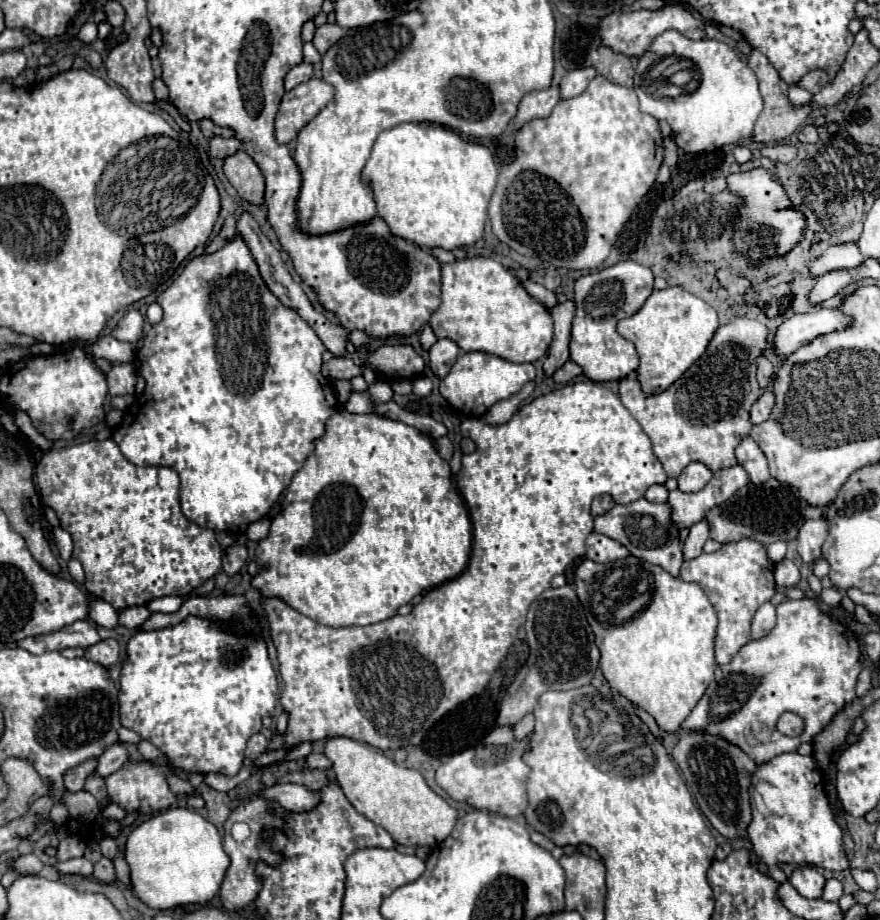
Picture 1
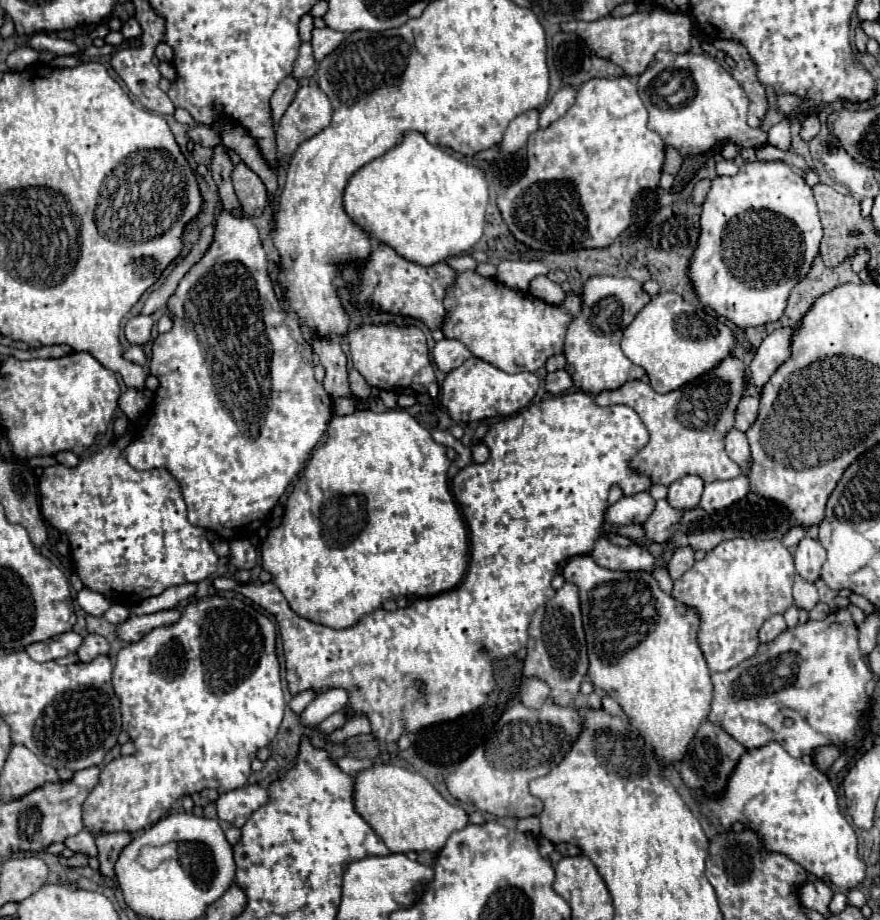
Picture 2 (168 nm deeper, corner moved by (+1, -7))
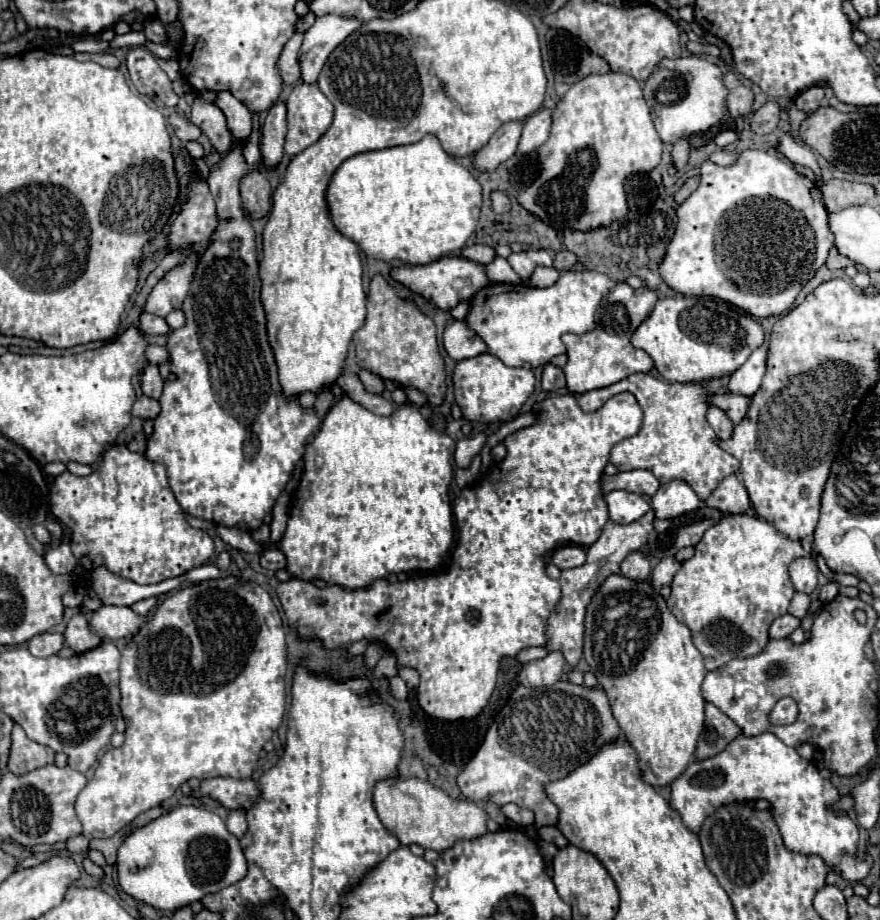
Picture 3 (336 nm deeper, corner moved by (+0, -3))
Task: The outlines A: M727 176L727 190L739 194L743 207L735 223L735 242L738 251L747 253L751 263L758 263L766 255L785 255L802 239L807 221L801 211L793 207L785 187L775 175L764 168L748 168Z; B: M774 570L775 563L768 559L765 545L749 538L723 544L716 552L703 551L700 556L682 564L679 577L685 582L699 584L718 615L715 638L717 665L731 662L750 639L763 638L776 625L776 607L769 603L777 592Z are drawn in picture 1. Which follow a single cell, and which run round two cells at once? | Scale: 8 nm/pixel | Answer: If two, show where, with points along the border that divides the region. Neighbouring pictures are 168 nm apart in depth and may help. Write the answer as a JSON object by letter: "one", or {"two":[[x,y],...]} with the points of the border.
{"A":"one","B":{"two":[[768,602],[763,603],[751,618],[749,627],[751,638]]}}

